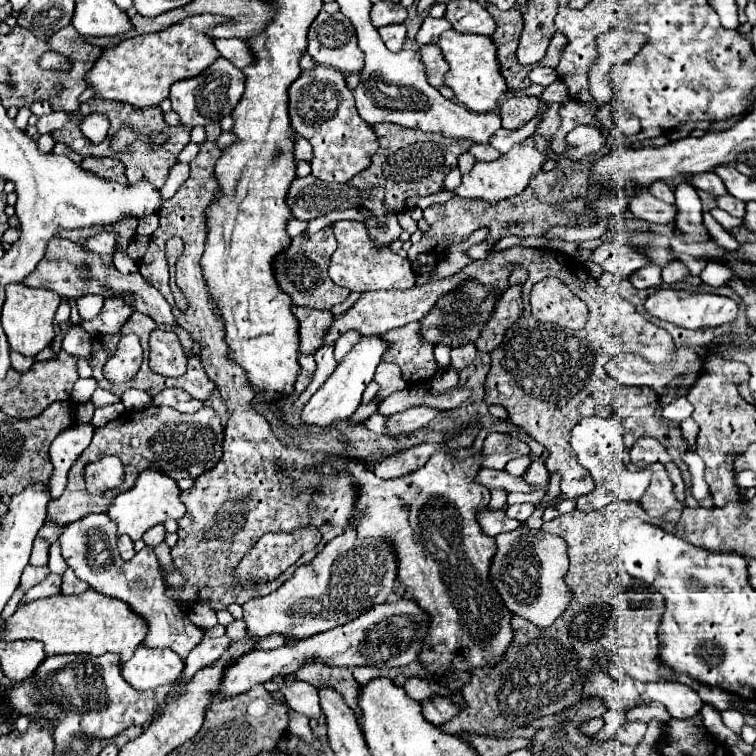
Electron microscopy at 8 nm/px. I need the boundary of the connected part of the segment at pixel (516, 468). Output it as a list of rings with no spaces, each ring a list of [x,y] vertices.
[[[525,454],[523,458],[511,460],[511,462],[505,466],[505,470],[511,472],[513,476],[523,476],[523,474],[529,470],[529,464],[531,464],[531,454]]]

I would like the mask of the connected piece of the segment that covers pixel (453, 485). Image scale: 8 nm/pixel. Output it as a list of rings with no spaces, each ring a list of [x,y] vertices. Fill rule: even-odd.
[[[437,452],[423,468],[395,480],[381,480],[357,462],[347,464],[347,470],[355,476],[355,482],[361,490],[357,510],[367,508],[357,528],[359,538],[387,538],[393,542],[393,550],[397,552],[399,562],[399,582],[411,588],[411,598],[431,614],[429,638],[425,640],[419,654],[421,664],[431,670],[431,674],[441,674],[441,670],[447,668],[469,670],[497,662],[513,638],[509,624],[511,612],[505,608],[495,586],[489,582],[489,564],[497,550],[495,538],[481,534],[481,526],[475,520],[475,514],[489,504],[489,490],[475,482],[481,460],[481,456],[473,456],[459,462],[447,452]]]

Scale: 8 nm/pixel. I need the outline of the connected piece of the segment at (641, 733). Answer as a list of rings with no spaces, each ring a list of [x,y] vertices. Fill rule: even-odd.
[[[625,722],[619,728],[617,738],[627,746],[639,746],[643,742],[643,738],[645,738],[645,732],[647,732],[645,722]]]

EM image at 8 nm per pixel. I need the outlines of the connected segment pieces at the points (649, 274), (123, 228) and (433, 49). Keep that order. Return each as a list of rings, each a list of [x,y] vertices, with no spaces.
[[[655,264],[639,268],[629,280],[635,288],[657,288],[661,286],[661,268]]]
[[[127,218],[127,220],[117,222],[115,226],[107,226],[107,228],[103,228],[103,230],[115,230],[115,232],[119,234],[117,250],[121,250],[121,248],[125,248],[125,246],[127,246],[127,242],[133,238],[135,228],[137,228],[137,220],[135,220],[135,218]]]
[[[431,44],[431,46],[421,46],[421,60],[425,64],[425,70],[427,70],[427,82],[433,86],[433,88],[441,88],[445,86],[443,78],[447,74],[447,62],[439,50],[439,46]]]

